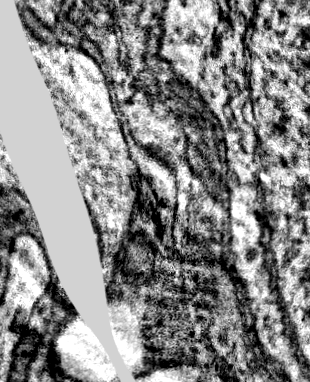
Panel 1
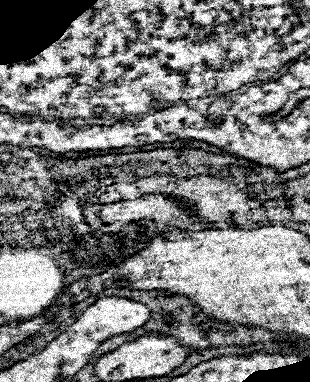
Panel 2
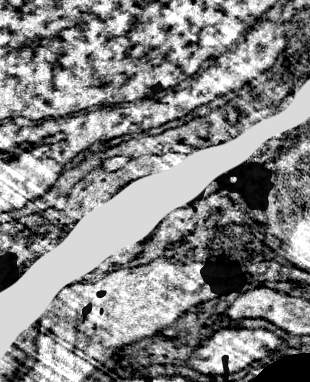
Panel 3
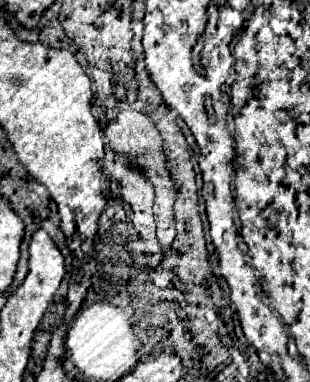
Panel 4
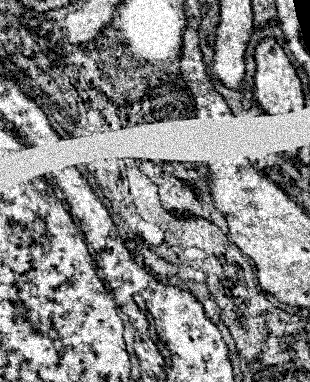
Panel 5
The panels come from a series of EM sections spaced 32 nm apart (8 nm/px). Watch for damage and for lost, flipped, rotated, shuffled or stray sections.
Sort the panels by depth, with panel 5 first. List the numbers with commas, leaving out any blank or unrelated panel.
5, 3, 4, 2, 1

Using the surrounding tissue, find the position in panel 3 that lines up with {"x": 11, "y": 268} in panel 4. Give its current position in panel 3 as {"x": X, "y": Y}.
{"x": 259, "y": 333}

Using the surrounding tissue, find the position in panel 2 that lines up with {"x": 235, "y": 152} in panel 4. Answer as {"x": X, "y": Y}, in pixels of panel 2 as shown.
{"x": 170, "y": 103}

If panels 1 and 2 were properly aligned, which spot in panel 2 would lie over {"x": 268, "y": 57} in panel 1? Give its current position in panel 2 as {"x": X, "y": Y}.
{"x": 252, "y": 58}

